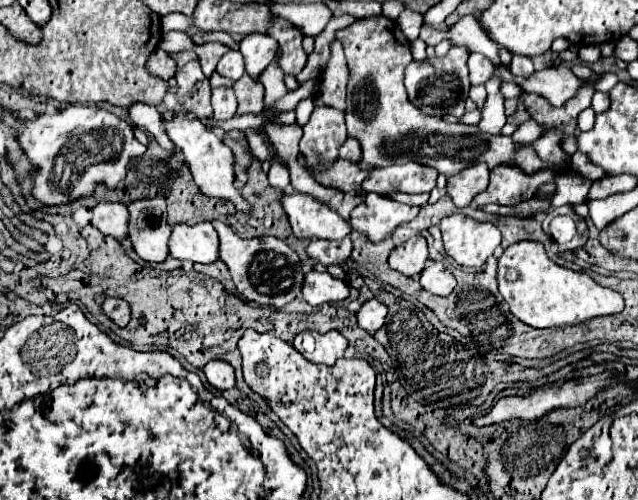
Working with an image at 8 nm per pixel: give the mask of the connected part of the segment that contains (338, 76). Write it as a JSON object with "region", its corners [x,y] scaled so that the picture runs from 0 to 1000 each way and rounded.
{"region":[[[524,80],[517,88],[517,120],[502,152],[502,172],[492,192],[495,212],[517,212],[527,220],[542,220],[542,160],[545,160],[545,136],[536,104],[536,88]]]}

